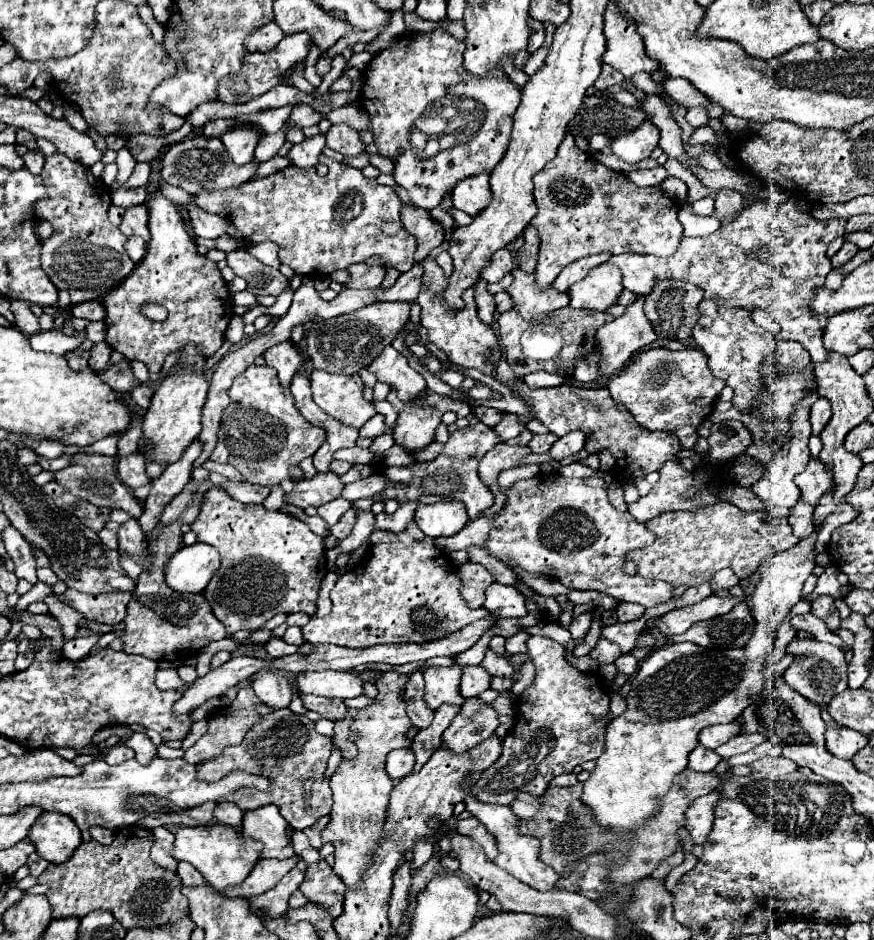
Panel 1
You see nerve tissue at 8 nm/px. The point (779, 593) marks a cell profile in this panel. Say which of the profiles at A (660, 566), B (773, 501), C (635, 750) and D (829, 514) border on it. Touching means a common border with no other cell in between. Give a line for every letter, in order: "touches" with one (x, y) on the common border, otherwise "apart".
A: touches (779, 553)
B: apart
C: touches (754, 659)
D: touches (816, 538)

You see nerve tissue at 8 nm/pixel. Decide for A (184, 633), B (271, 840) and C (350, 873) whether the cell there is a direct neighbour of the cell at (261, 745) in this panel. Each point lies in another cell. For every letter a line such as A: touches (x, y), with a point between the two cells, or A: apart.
A: apart
B: touches (279, 812)
C: touches (332, 798)

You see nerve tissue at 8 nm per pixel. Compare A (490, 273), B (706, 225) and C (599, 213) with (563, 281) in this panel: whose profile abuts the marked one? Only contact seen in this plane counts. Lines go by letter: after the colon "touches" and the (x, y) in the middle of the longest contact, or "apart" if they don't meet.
A: apart
B: apart
C: touches (579, 259)

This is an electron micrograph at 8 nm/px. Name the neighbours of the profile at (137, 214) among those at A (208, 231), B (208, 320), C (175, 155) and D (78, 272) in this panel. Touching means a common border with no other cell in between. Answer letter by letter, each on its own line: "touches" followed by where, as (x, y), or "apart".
A: apart
B: touches (147, 223)
C: apart
D: touches (122, 232)

